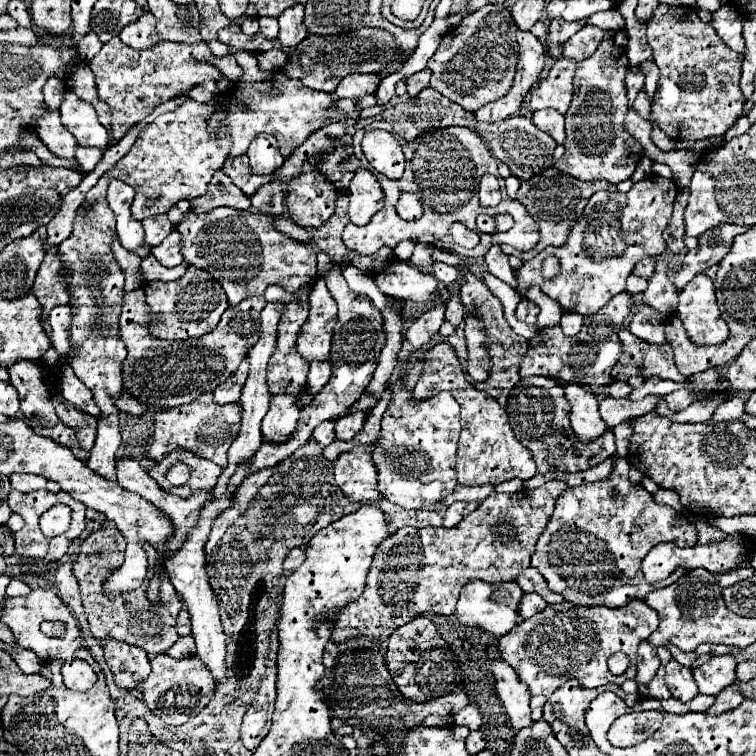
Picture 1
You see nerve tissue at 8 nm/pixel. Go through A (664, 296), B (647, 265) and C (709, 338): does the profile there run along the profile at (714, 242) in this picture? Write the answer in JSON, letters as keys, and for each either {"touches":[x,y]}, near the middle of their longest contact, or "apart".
{"A":{"touches":[673,283]},"B":"apart","C":{"touches":[689,281]}}

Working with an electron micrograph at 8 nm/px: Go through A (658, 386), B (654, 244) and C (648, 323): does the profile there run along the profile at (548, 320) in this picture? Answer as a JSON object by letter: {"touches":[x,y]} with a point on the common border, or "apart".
{"A":"apart","B":{"touches":[545,294]},"C":"apart"}

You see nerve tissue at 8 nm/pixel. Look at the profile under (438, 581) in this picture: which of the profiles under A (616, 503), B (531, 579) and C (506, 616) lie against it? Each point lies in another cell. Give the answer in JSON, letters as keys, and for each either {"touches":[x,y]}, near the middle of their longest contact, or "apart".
{"A":{"touches":[545,525]},"B":{"touches":[521,571]},"C":{"touches":[481,580]}}

